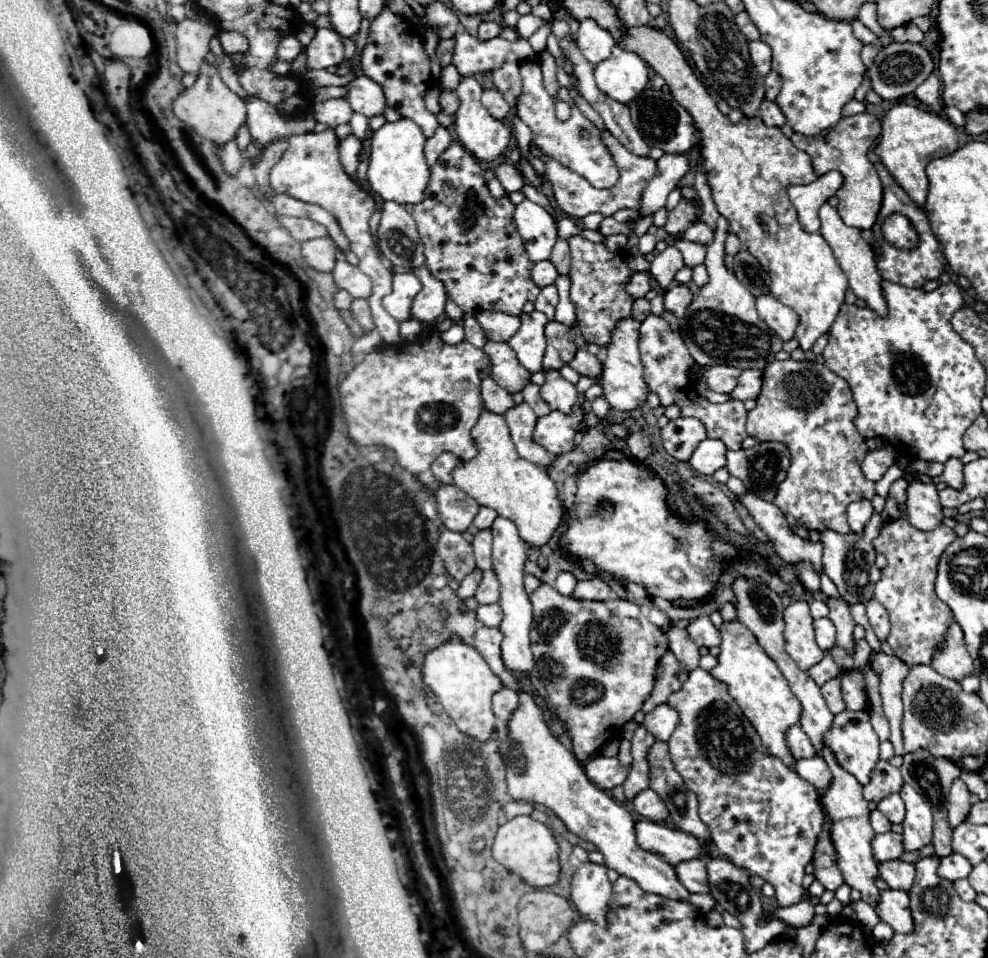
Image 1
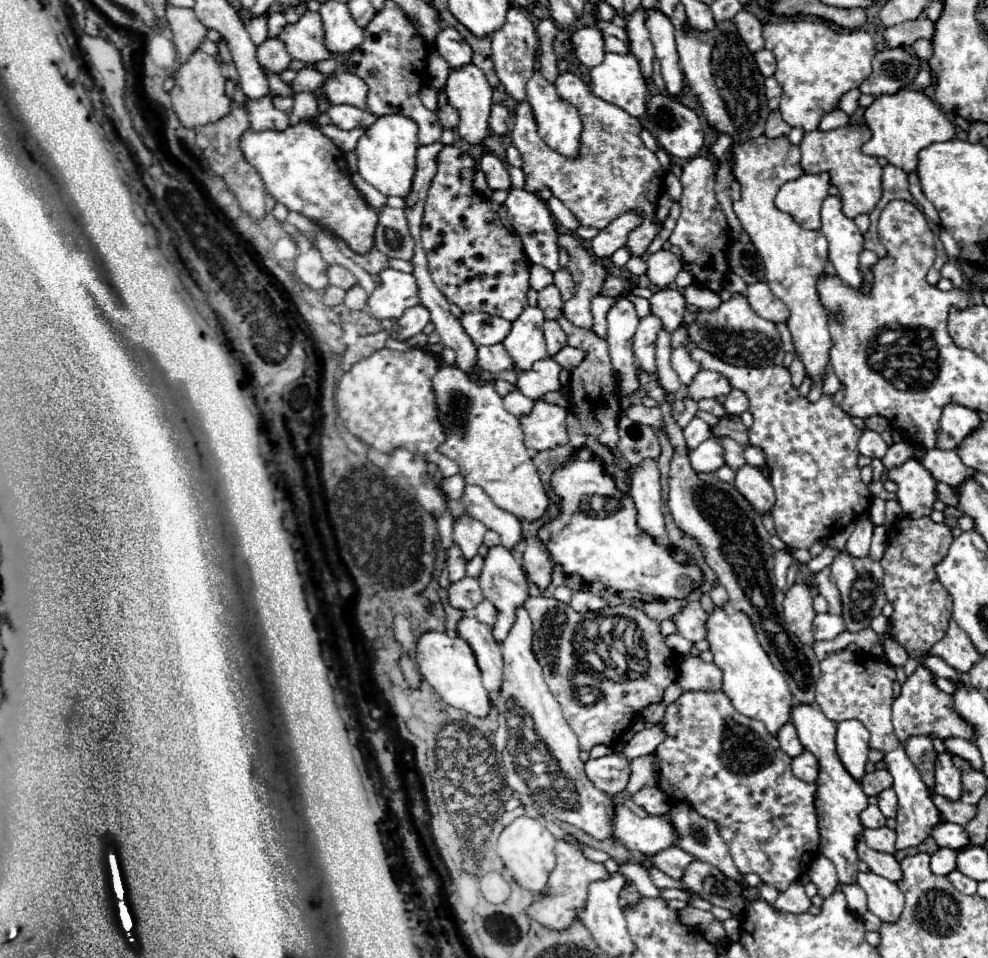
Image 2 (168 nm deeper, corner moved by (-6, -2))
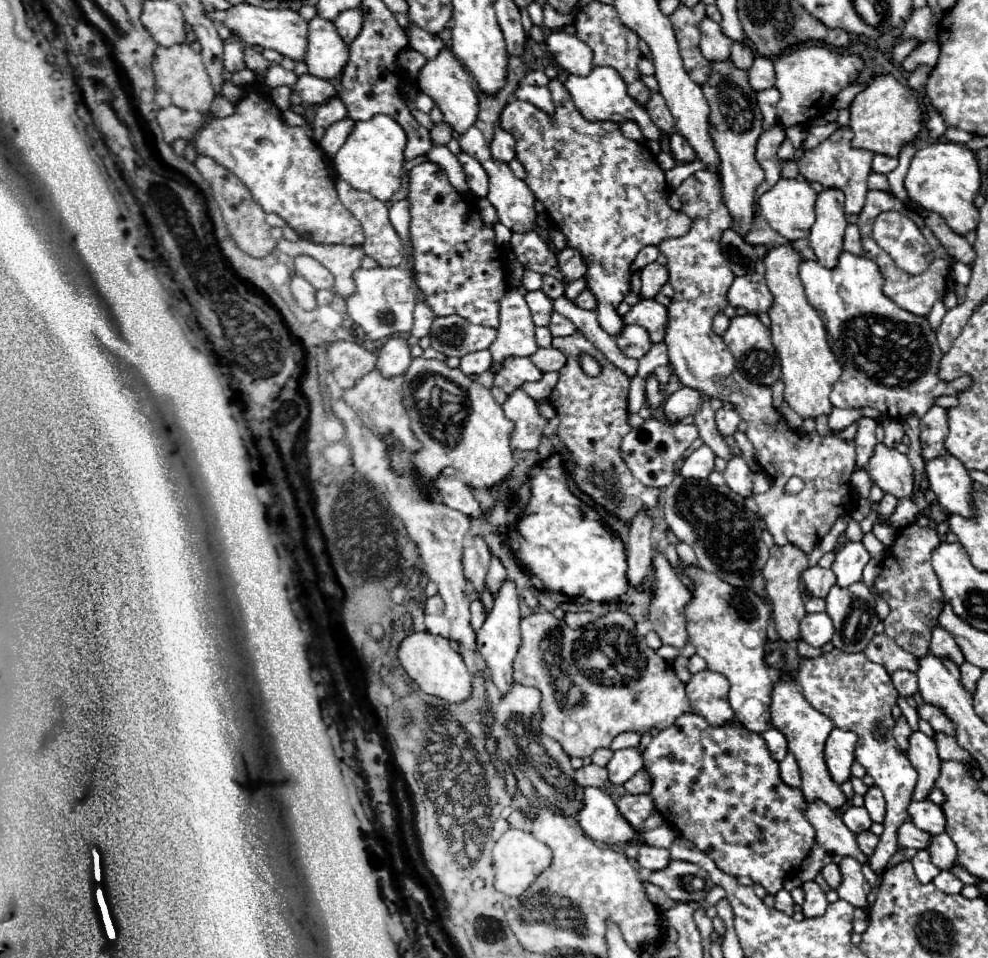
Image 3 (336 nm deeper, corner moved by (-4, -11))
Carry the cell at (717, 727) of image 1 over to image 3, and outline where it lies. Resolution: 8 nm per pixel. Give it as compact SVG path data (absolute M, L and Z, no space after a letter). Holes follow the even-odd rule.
M699 713L681 715L649 743L645 751L645 771L651 775L653 789L649 795L661 817L707 853L721 871L733 877L747 875L769 895L779 893L785 877L797 875L803 859L811 853L815 833L805 817L807 801L801 789L781 781L779 763L771 757L765 739L735 721L713 727Z

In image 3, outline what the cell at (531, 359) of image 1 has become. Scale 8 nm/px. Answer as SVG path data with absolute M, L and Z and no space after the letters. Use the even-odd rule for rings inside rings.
M511 287L501 299L501 325L497 341L489 347L493 363L503 363L507 357L531 357L539 347L535 343L533 315L525 297Z

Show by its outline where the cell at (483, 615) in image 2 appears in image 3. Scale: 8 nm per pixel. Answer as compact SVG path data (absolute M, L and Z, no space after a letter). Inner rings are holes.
M475 599L475 601L471 603L471 627L473 627L475 631L479 631L481 625L485 623L485 617L487 617L487 611L485 611L483 603Z

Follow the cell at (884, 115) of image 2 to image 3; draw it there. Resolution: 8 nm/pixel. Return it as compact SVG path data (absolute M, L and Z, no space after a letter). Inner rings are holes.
M891 75L875 77L867 83L865 91L859 93L851 103L851 131L853 131L853 147L865 149L871 153L887 155L897 159L901 149L919 139L919 133L925 125L925 111L913 91L903 87Z

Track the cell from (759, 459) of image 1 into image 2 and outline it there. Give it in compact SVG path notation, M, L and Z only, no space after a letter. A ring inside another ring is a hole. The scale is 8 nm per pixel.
M719 436L717 442L721 444L721 448L725 450L725 464L731 466L733 470L741 468L745 464L745 458L743 458L743 446L737 444L735 440L727 438L727 436Z

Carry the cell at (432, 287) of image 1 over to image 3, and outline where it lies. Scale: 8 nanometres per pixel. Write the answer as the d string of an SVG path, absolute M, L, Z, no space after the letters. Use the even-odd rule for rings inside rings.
M391 337L389 341L383 343L377 357L379 357L377 359L377 369L385 377L401 375L401 373L407 371L409 363L411 363L411 345L409 345L407 339Z

